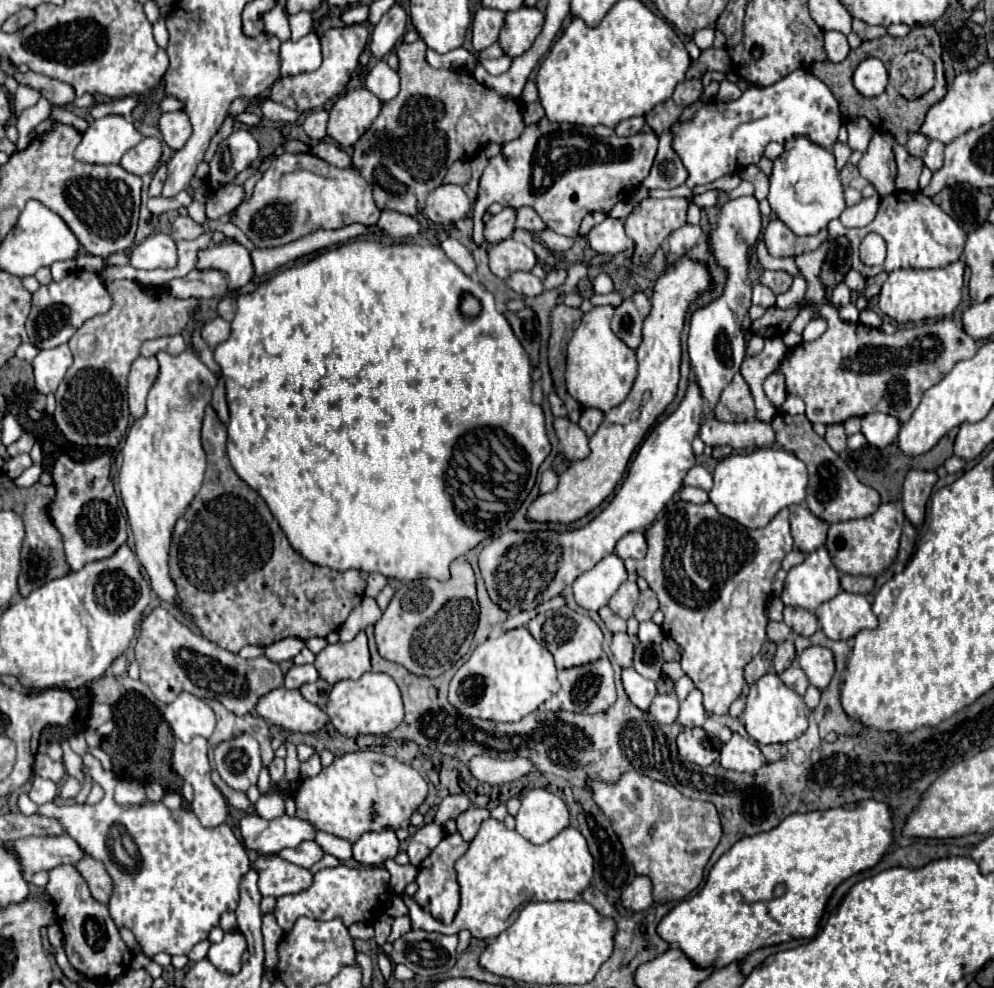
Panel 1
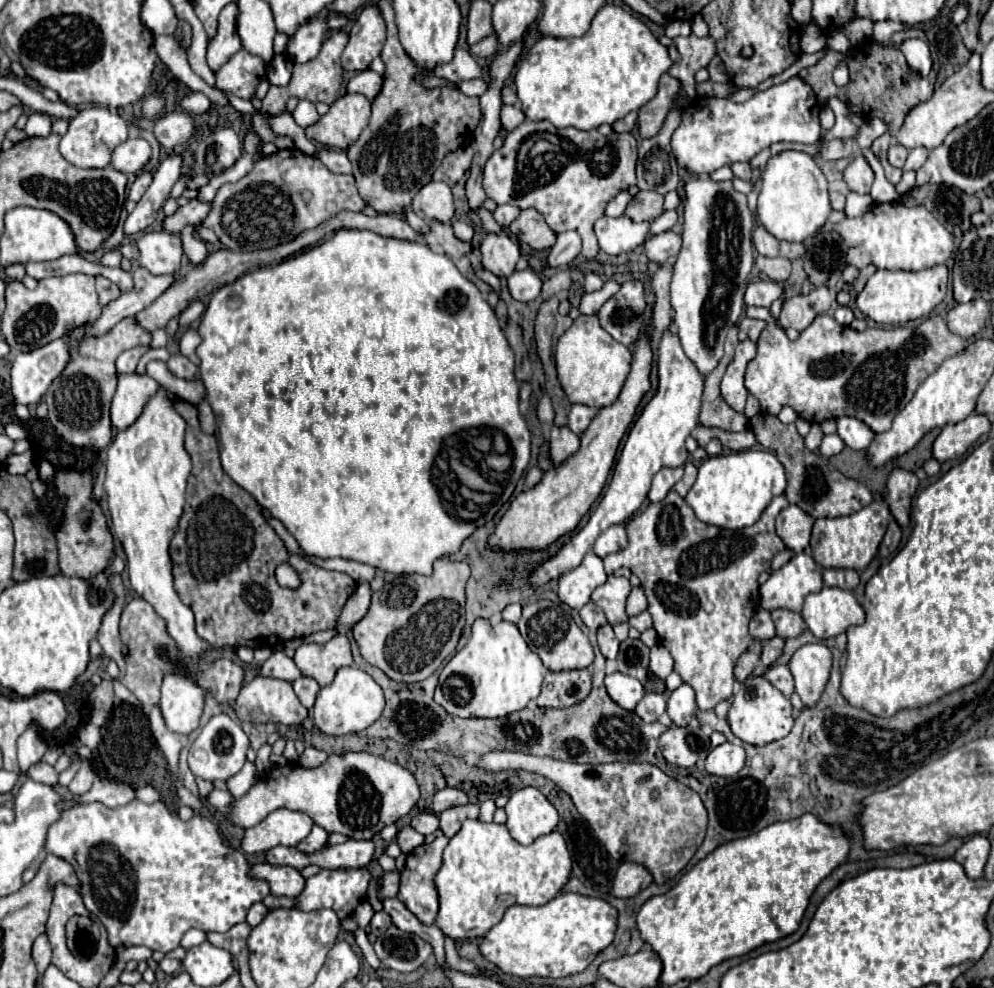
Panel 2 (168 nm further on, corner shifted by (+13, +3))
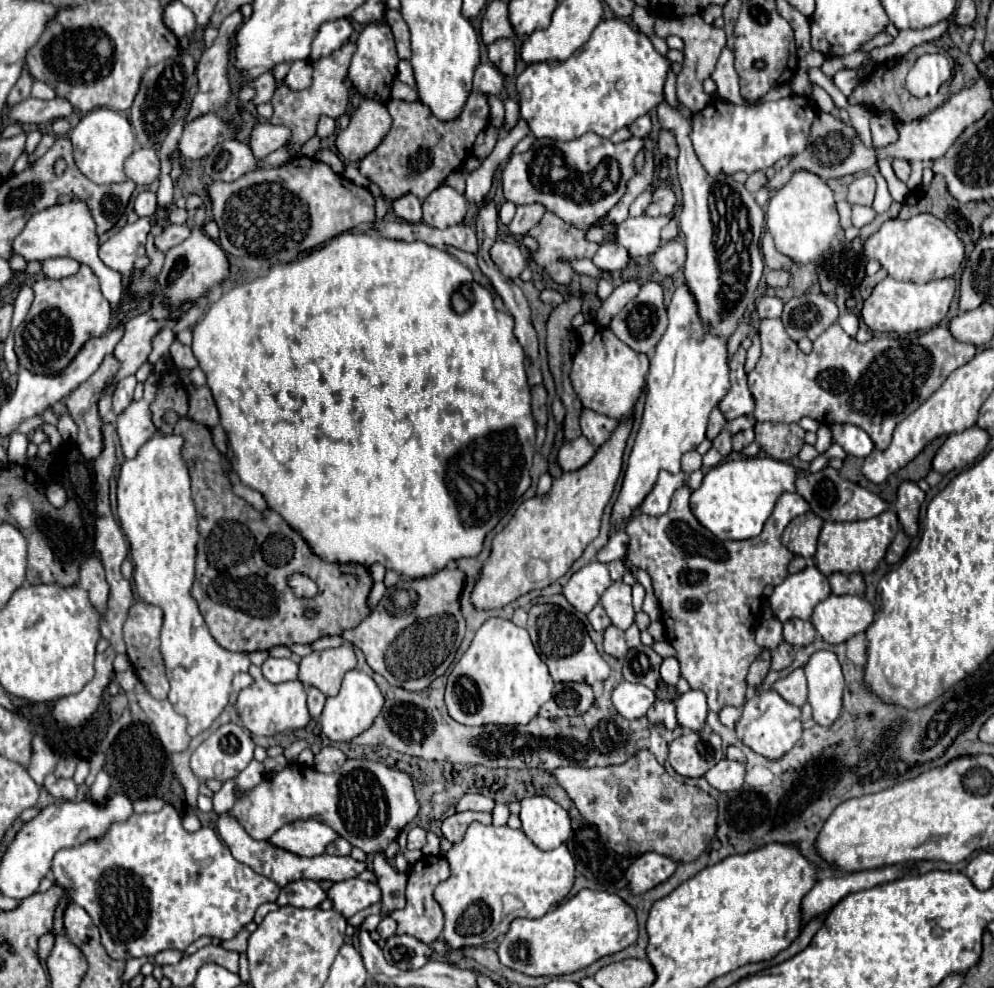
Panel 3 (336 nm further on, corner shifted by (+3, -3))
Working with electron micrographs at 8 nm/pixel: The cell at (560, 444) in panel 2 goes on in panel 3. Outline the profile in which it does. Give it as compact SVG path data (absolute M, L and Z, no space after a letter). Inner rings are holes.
M577 437L573 441L567 441L557 455L557 461L563 471L577 471L581 469L591 457L595 455L595 447L585 439Z

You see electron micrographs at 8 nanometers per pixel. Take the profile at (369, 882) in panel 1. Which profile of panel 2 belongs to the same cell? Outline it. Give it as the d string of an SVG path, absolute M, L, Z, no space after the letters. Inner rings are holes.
M323 869L307 879L305 889L297 897L297 909L315 911L329 907L339 919L345 919L365 899L369 879L371 873L367 869Z

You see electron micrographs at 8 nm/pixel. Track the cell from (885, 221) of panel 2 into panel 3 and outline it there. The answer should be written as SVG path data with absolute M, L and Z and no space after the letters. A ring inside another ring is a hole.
M921 213L907 221L903 219L885 221L877 233L865 239L863 253L867 255L867 261L871 259L879 261L881 267L887 269L887 273L893 279L913 281L913 283L927 283L931 279L943 279L955 275L965 257L963 241L931 213Z

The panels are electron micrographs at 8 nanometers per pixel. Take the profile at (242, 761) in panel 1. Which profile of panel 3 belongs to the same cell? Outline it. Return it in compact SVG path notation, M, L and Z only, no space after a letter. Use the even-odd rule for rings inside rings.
M225 723L221 725L217 731L213 731L193 753L191 757L191 769L193 773L201 779L217 779L217 781L227 781L237 777L253 759L253 751L255 751L255 743L249 735L249 731L245 727L239 727L235 723Z

